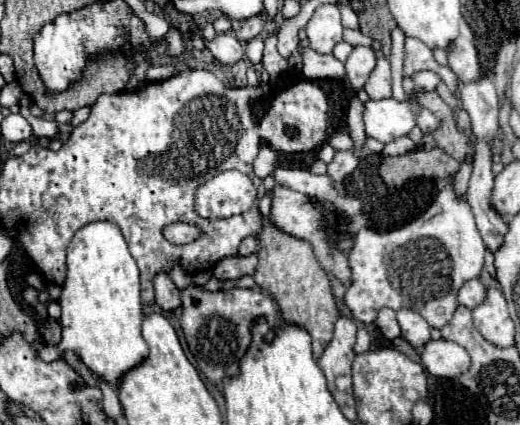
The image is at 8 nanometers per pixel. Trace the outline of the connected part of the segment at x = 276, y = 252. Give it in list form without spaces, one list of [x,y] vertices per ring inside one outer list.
[[[265,215],[263,219],[263,231],[259,233],[259,265],[253,275],[255,283],[269,291],[283,313],[283,319],[289,323],[297,323],[305,327],[313,337],[313,355],[315,359],[321,357],[323,349],[333,337],[333,325],[339,317],[337,305],[331,293],[331,281],[329,275],[319,265],[313,245],[305,239],[297,239],[271,221],[271,215]]]

